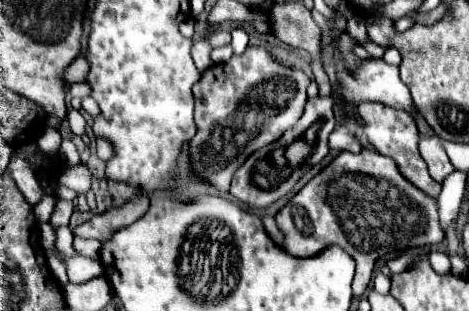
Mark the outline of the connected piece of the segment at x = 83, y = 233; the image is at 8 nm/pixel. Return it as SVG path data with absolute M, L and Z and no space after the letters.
M134 197L132 201L124 203L122 207L114 207L110 211L100 213L100 215L94 215L92 219L78 225L72 233L82 239L102 241L102 237L110 237L110 233L114 233L116 227L128 225L128 223L136 221L138 217L142 217L146 213L148 205L150 205L148 197Z

